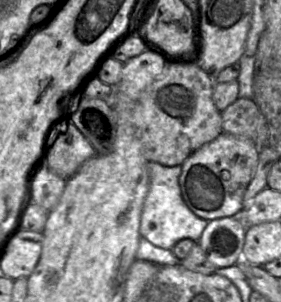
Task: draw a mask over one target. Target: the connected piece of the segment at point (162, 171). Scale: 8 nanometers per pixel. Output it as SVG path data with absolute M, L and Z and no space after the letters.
M149 162L148 171L150 186L141 214L141 236L157 247L169 250L182 239L192 239L197 242L208 221L193 213L182 197L179 185L182 167Z

